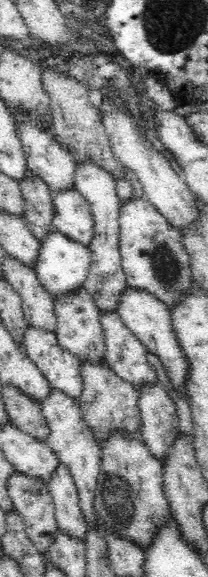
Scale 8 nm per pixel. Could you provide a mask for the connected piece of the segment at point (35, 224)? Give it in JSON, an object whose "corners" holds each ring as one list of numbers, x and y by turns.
{"corners":[[29,171,19,184,25,207,22,216,36,239,41,242,48,233,55,229,53,226,53,193,42,178]]}

